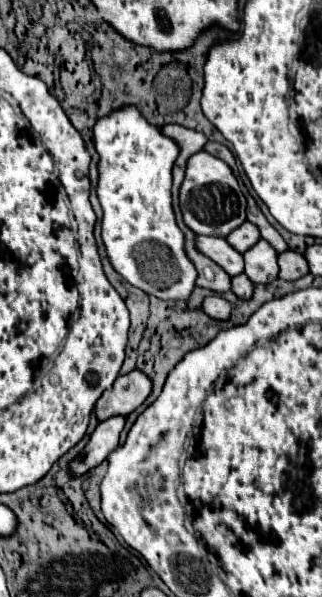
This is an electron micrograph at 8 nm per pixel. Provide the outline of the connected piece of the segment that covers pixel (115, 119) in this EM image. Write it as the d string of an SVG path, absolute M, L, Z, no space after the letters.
M124 107L98 119L94 145L100 155L98 199L104 211L102 241L114 271L148 295L186 301L196 285L196 267L184 253L184 235L172 211L170 187L178 145L164 137L160 127L150 125L136 107Z

